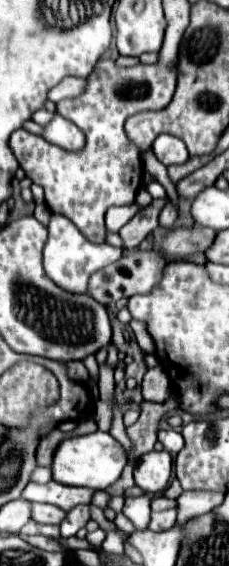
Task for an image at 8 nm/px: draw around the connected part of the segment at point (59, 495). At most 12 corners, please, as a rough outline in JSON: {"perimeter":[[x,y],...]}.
{"perimeter":[[28,483],[22,499],[64,511],[92,501],[92,489]]}

